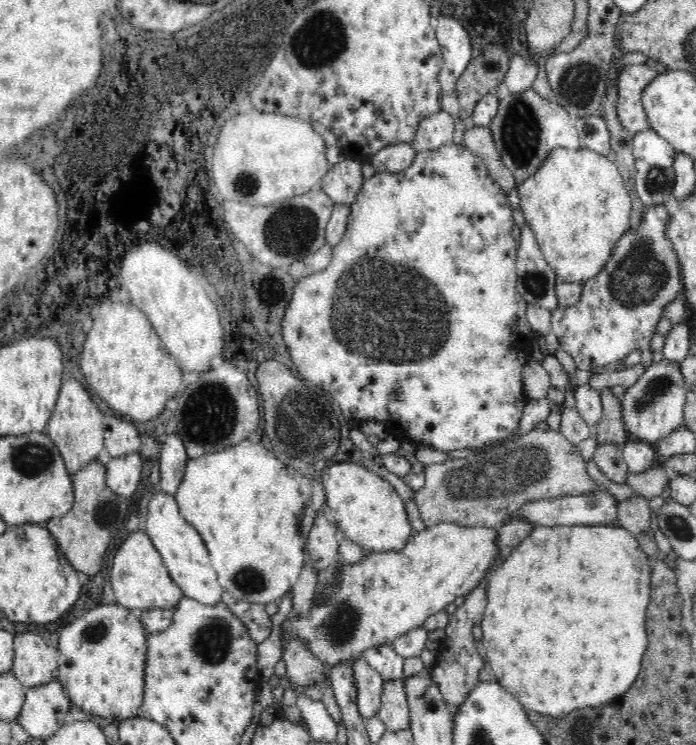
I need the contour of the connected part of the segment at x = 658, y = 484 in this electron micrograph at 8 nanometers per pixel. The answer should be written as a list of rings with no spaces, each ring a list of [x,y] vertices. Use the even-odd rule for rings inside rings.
[[[663,465],[638,474],[628,471],[625,482],[635,493],[650,500],[667,491],[670,477],[670,471]]]

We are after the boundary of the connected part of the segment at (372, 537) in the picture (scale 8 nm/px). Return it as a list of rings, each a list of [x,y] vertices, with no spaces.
[[[360,462],[322,466],[322,486],[326,492],[326,506],[332,510],[340,534],[359,544],[364,551],[388,552],[404,548],[411,535],[404,500],[375,470],[366,469]]]

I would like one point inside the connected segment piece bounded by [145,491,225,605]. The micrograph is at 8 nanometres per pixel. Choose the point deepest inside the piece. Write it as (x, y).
(183, 553)

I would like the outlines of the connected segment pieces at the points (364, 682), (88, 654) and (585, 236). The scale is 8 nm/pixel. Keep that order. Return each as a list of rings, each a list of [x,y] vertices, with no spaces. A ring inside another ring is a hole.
[[[364,658],[355,659],[349,666],[353,672],[354,703],[361,718],[372,718],[380,708],[382,685],[385,681]]]
[[[113,604],[93,608],[60,630],[58,682],[71,706],[100,718],[126,720],[139,716],[144,696],[145,649],[148,632],[129,609]]]
[[[578,134],[578,148],[564,148],[564,142],[562,146],[552,148],[544,164],[517,185],[519,207],[525,222],[532,229],[543,257],[554,269],[557,281],[584,284],[586,280],[595,277],[609,259],[616,244],[616,236],[620,236],[620,232],[624,232],[624,228],[630,224],[632,198],[625,182],[612,157],[584,148]]]

